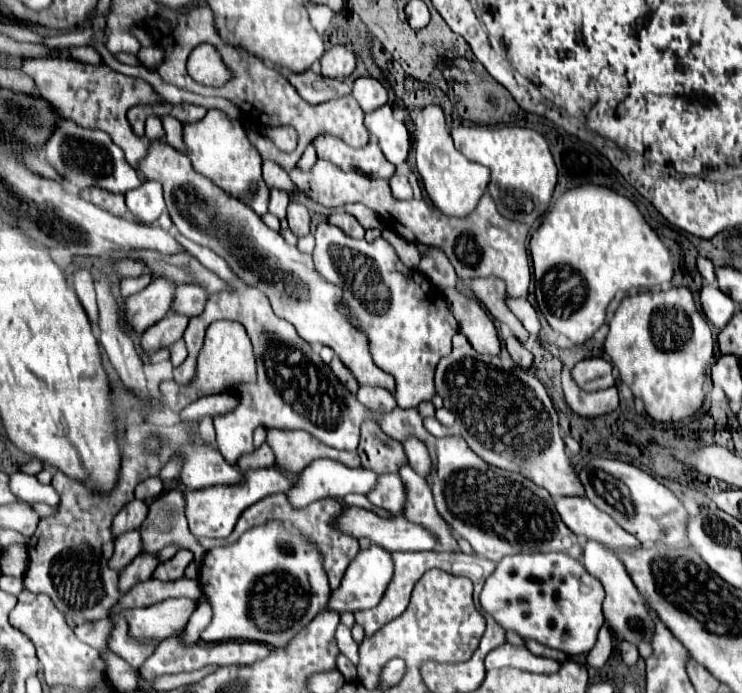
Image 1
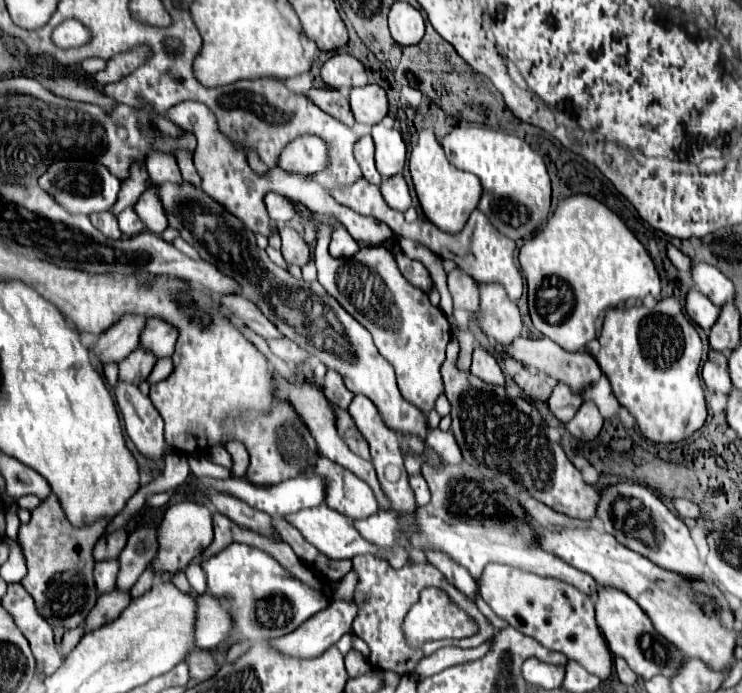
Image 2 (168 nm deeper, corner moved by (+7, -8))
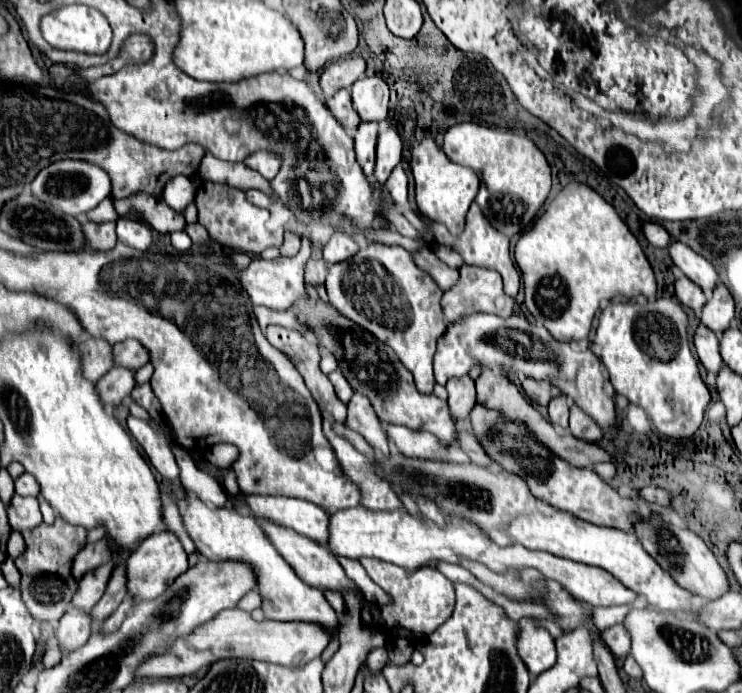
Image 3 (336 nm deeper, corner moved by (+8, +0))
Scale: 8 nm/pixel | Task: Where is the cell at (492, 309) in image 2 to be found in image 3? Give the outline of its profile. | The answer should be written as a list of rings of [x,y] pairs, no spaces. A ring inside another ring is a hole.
[[[463,266],[459,270],[459,280],[453,288],[443,292],[441,298],[441,308],[443,308],[443,316],[447,322],[455,322],[465,314],[471,312],[489,312],[489,314],[497,314],[497,316],[509,316],[513,314],[513,298],[509,298],[503,292],[503,282],[499,272],[495,270],[487,270],[481,266]]]

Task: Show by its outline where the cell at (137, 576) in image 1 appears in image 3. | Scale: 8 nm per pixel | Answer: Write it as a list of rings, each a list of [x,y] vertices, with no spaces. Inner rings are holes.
[[[67,608],[65,616],[59,620],[59,628],[55,630],[57,642],[63,652],[71,652],[73,648],[81,648],[85,640],[89,640],[89,626],[91,626],[91,616],[77,610],[77,608]]]

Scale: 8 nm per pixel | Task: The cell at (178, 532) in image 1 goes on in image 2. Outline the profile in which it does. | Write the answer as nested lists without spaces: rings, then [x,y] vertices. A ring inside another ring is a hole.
[[[146,522],[132,530],[124,550],[118,556],[120,574],[116,588],[130,590],[156,554],[158,554],[158,526],[154,522]]]

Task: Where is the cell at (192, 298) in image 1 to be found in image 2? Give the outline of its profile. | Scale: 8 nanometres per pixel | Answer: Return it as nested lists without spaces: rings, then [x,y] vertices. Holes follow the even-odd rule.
[[[160,316],[150,318],[140,336],[140,344],[144,348],[150,348],[158,358],[172,356],[176,340],[178,340],[178,328],[174,328]]]

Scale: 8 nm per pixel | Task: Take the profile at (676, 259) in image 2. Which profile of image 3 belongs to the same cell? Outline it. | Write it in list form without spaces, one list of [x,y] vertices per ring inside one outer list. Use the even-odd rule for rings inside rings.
[[[645,222],[641,226],[645,238],[653,244],[653,246],[659,246],[659,248],[667,248],[669,242],[671,242],[671,236],[667,234],[667,230],[661,226],[661,224],[655,224],[655,222]]]

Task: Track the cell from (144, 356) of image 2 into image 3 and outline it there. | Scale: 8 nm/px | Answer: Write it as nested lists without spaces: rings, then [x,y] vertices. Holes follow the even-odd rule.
[[[111,368],[111,372],[107,372],[97,384],[97,394],[101,396],[103,404],[107,408],[117,408],[123,398],[127,398],[131,394],[131,390],[135,388],[135,372],[127,370],[127,368]]]

